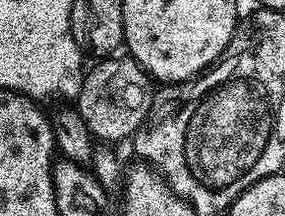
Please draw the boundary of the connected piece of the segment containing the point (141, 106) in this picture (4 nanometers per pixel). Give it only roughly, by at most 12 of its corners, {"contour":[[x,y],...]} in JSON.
{"contour":[[129,55],[82,77],[76,110],[95,141],[129,141],[156,96]]}

